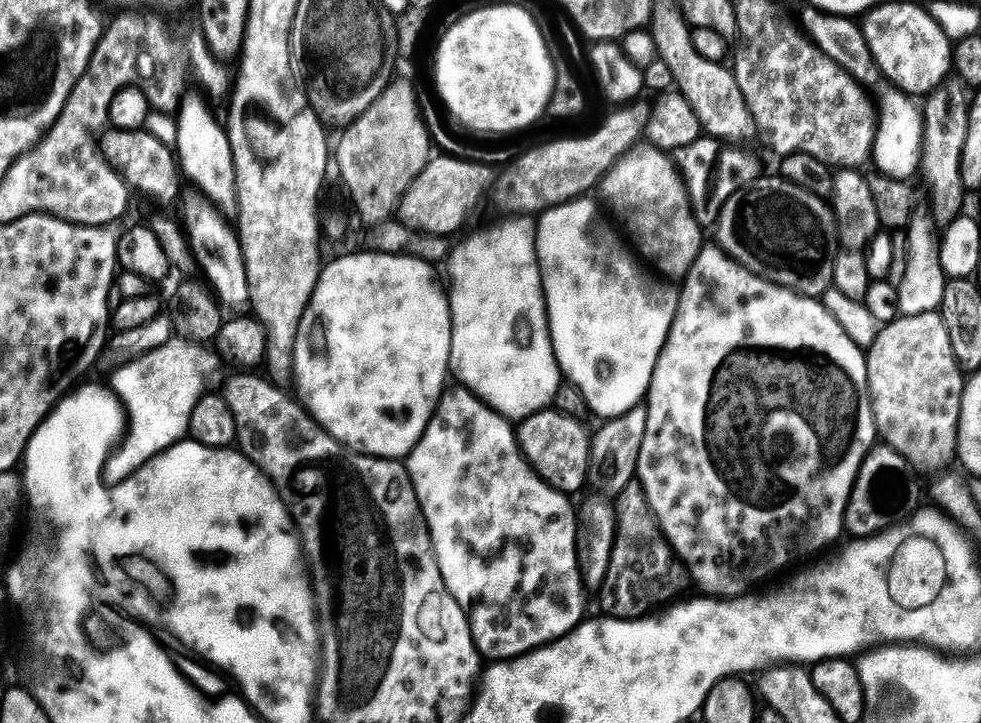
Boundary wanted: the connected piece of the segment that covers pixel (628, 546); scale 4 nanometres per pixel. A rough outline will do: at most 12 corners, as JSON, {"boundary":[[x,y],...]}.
{"boundary":[[639,483],[615,501],[605,617],[642,620],[690,576]]}

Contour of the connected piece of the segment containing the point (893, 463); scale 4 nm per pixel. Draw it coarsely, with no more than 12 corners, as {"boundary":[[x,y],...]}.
{"boundary":[[873,447],[858,470],[845,533],[868,540],[917,507],[908,465]]}

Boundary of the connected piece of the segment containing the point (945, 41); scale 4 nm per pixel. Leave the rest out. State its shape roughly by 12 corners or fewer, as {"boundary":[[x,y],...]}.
{"boundary":[[884,2],[862,29],[883,79],[924,96],[954,44],[928,10]]}

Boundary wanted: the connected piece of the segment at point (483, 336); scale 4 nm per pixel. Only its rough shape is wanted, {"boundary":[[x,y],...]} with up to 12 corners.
{"boundary":[[536,225],[452,248],[451,371],[512,422],[553,407]]}

